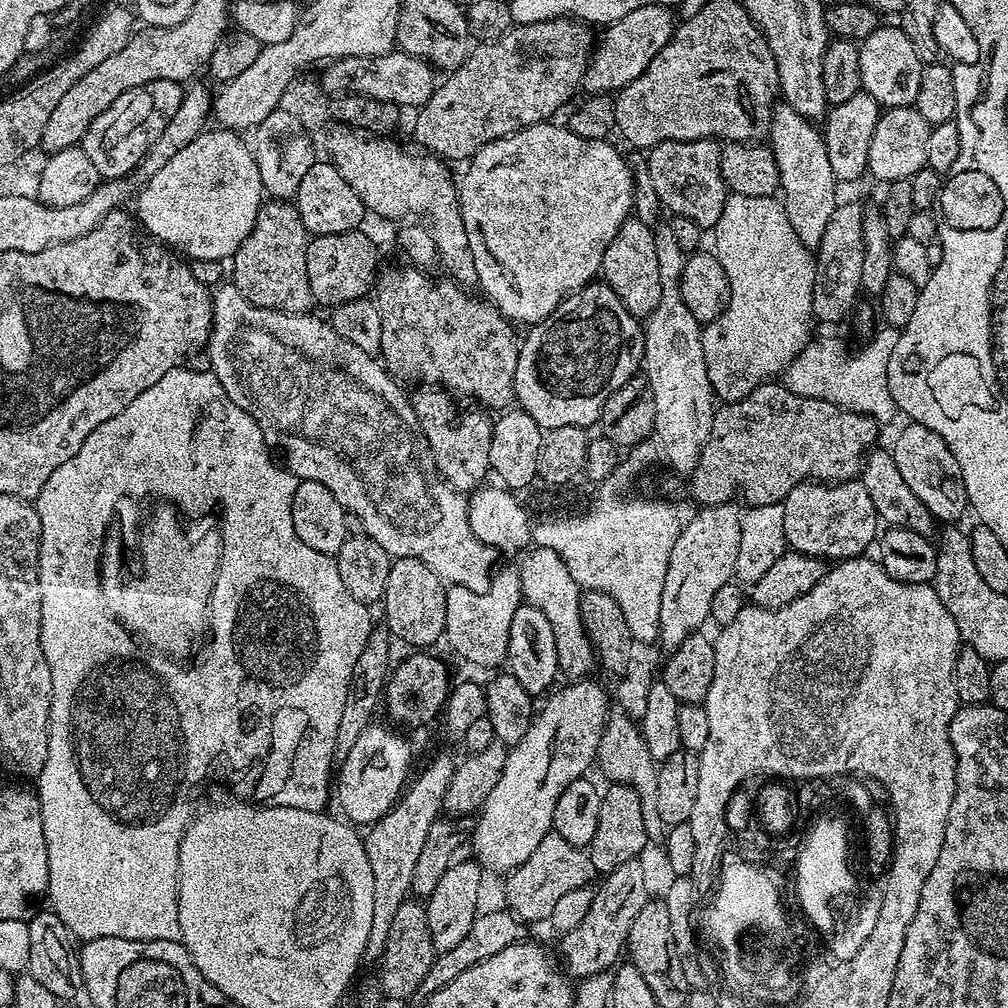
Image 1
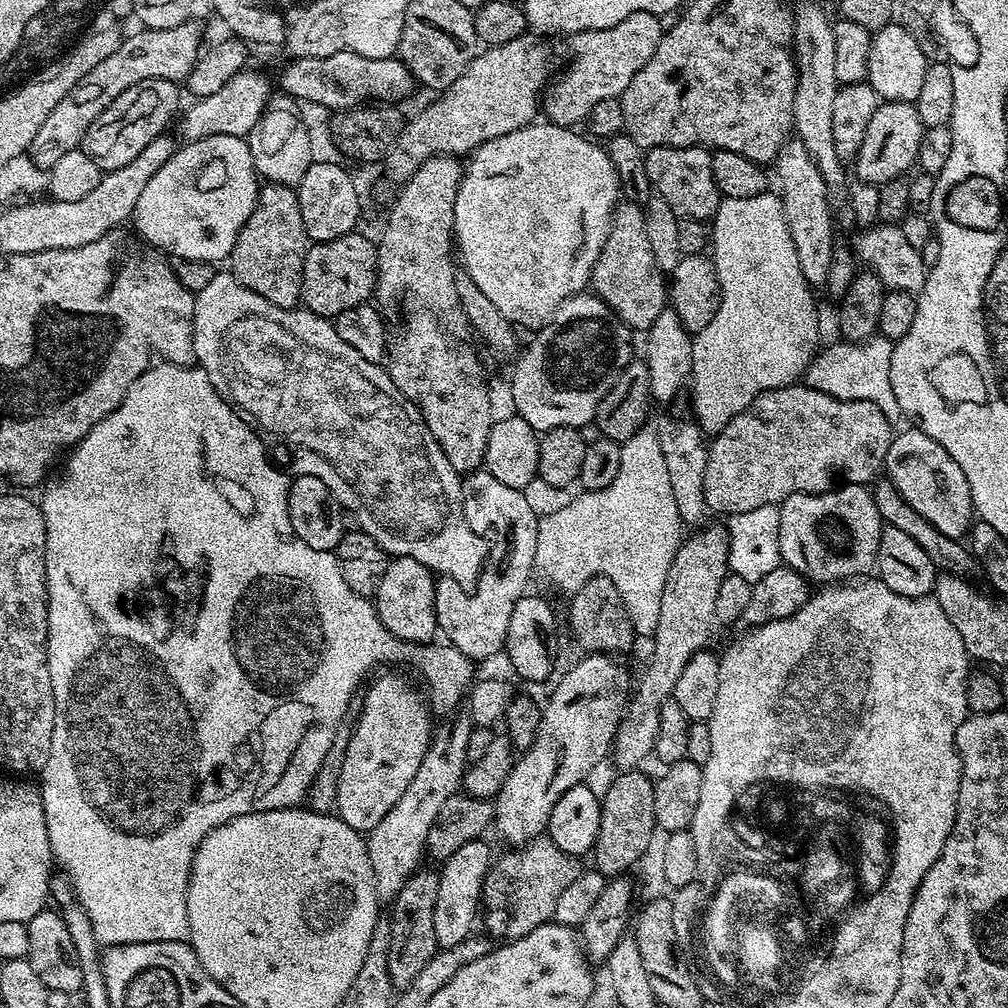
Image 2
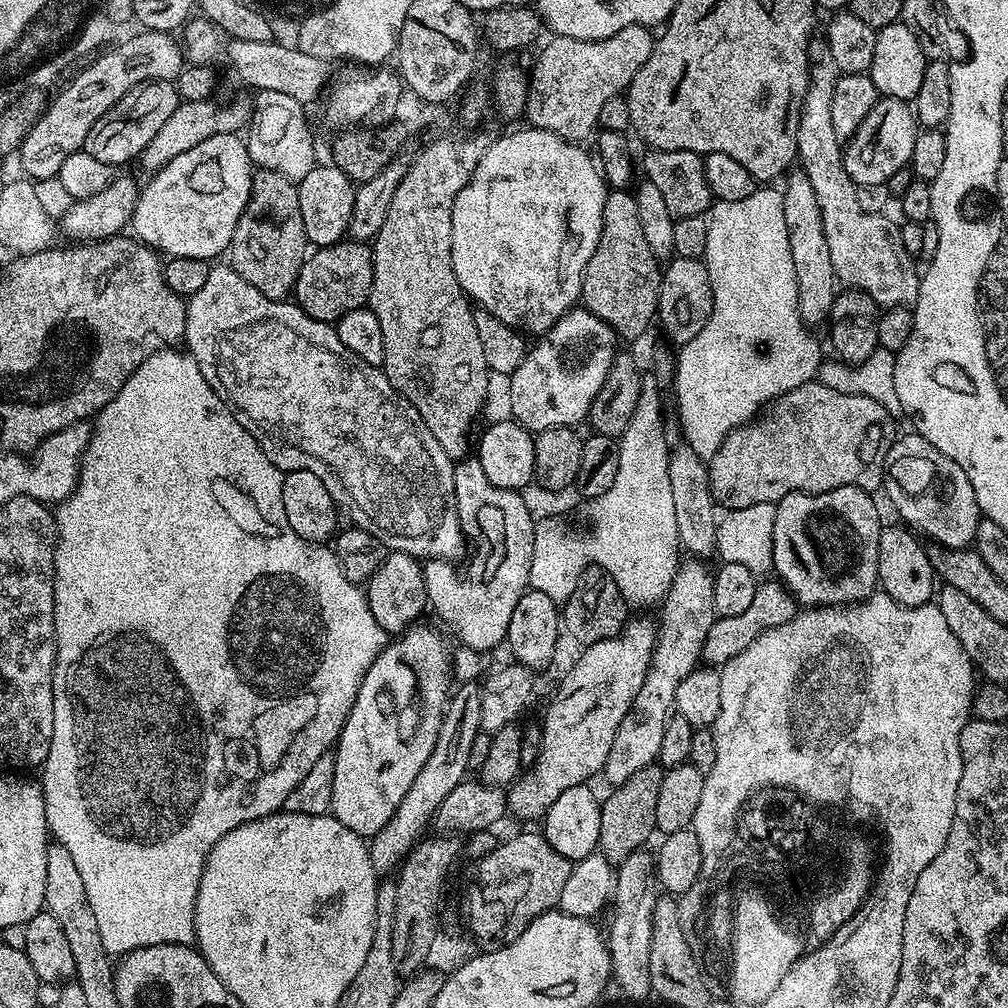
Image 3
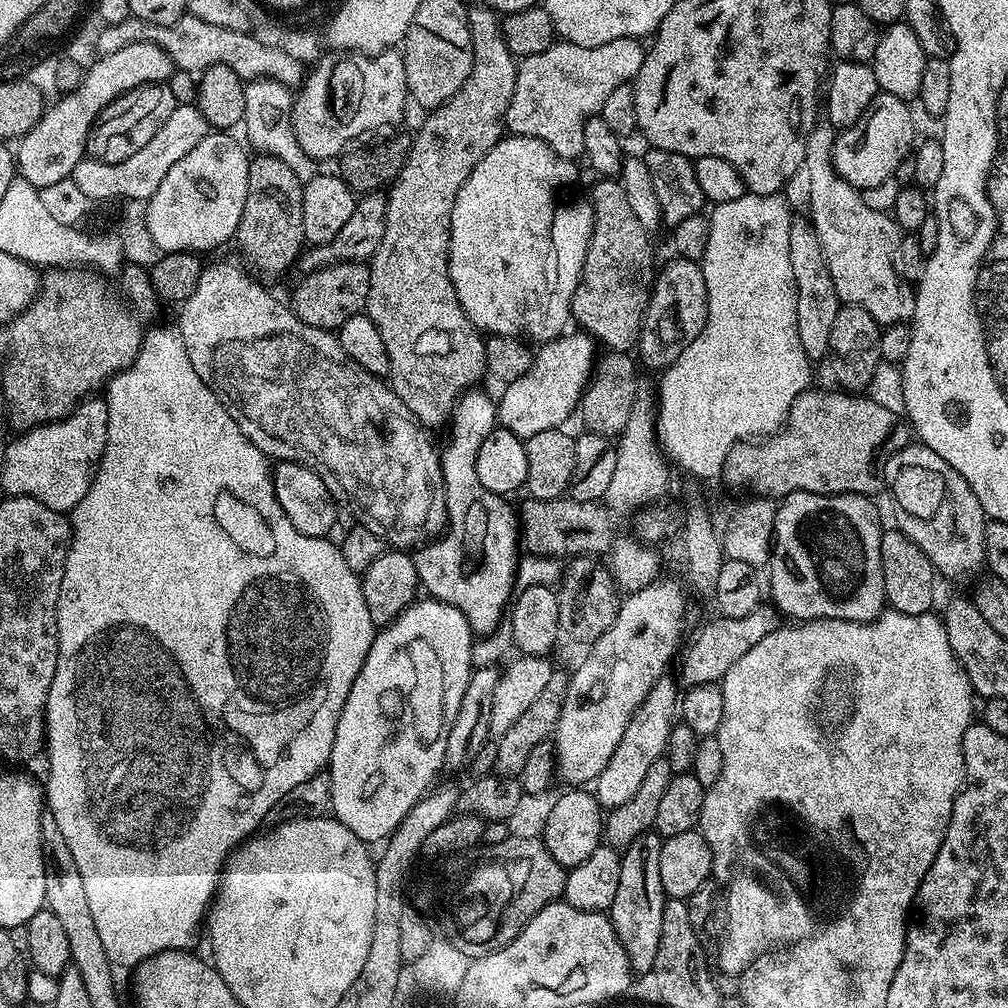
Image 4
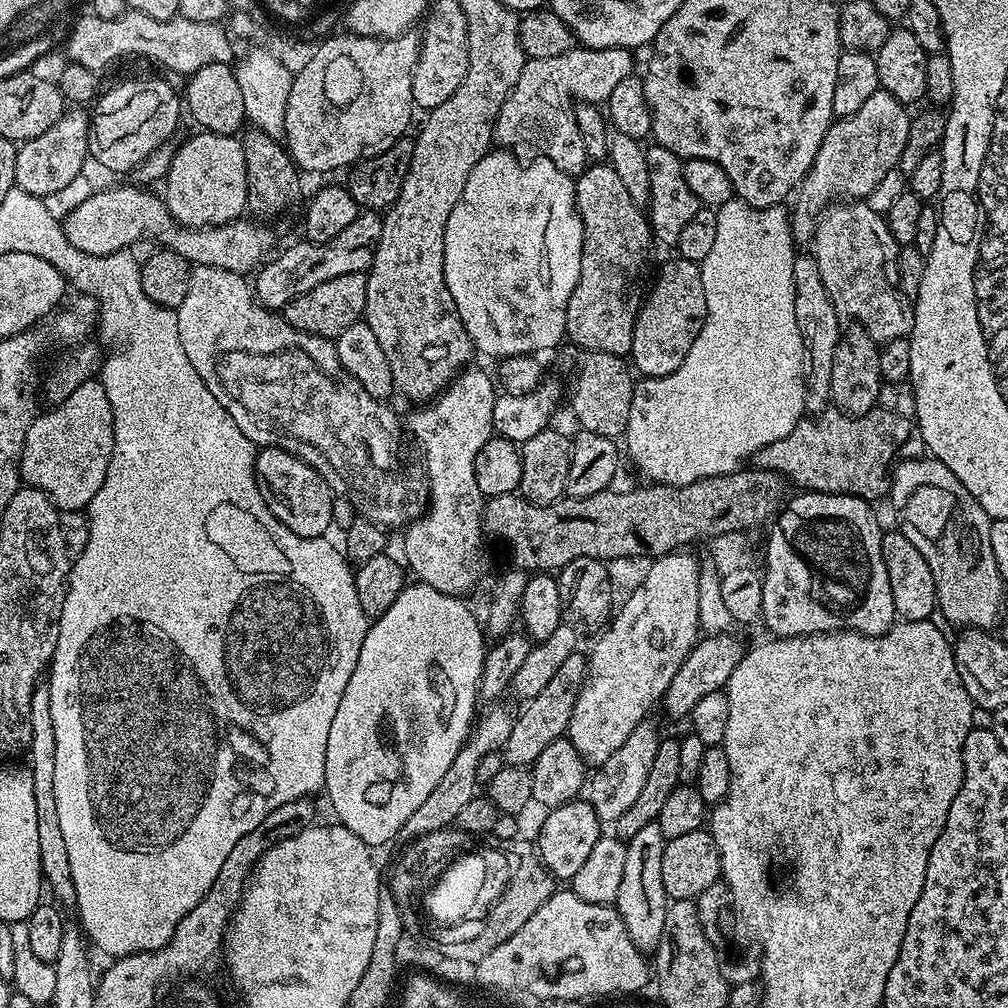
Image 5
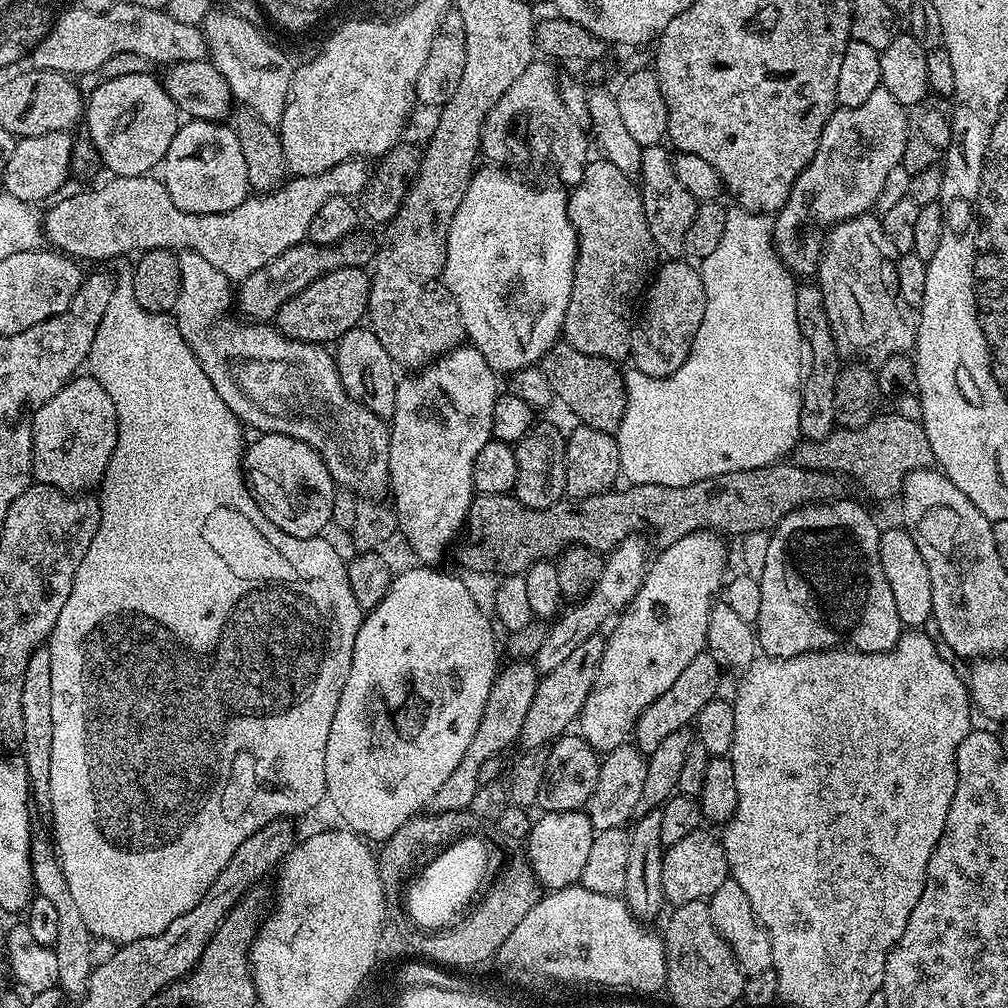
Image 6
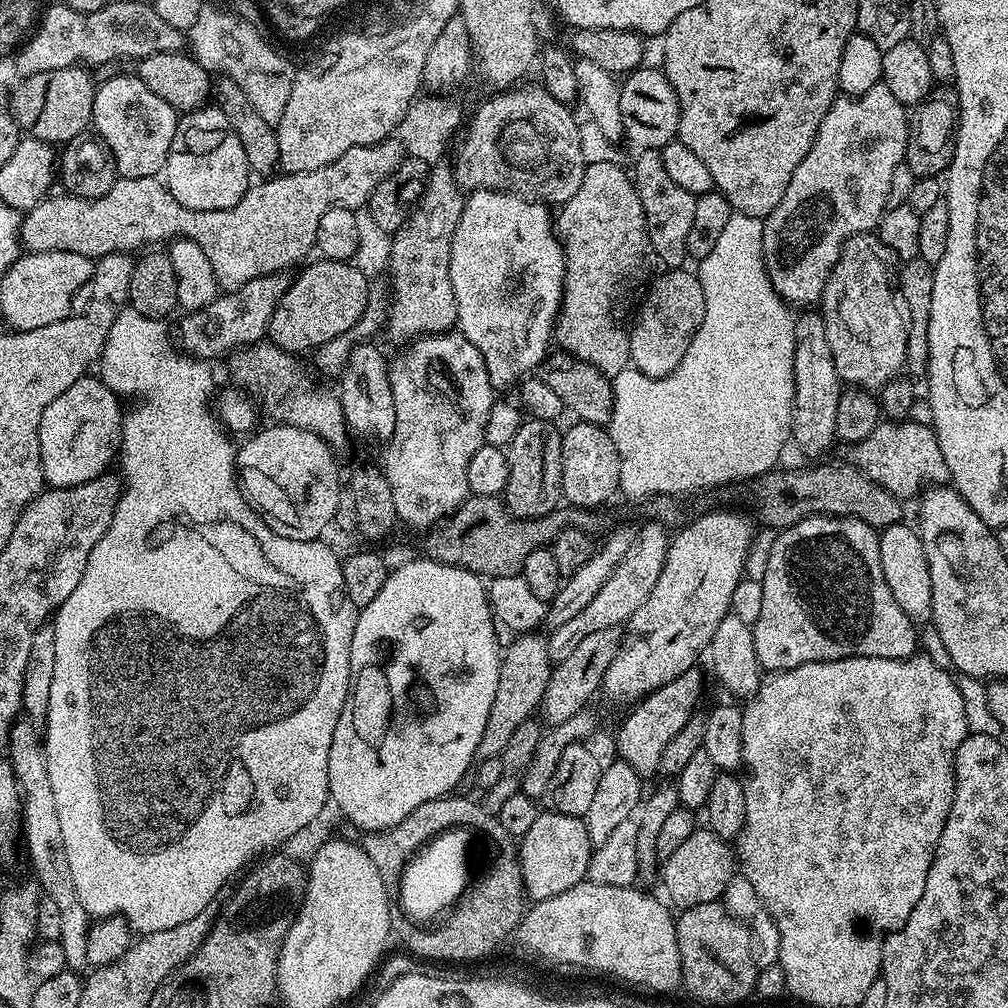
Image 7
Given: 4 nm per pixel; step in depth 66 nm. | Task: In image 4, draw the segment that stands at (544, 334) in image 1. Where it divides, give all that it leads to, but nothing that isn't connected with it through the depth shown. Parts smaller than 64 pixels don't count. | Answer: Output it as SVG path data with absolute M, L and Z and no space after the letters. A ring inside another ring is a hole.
M583 330L575 331L541 343L535 349L530 370L503 389L504 397L498 400L499 427L526 441L534 434L542 434L542 430L567 425L567 420L580 407L580 399L584 397L598 360L597 341Z

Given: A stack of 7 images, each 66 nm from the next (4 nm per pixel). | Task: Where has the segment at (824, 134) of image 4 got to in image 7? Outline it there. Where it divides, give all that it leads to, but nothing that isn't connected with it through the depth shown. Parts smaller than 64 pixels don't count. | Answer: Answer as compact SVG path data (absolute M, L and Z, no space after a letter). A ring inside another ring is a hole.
M879 235L851 236L845 242L826 282L818 311L824 318L834 366L845 385L856 390L879 390L901 375L910 310L906 310L906 298L900 293L893 257Z

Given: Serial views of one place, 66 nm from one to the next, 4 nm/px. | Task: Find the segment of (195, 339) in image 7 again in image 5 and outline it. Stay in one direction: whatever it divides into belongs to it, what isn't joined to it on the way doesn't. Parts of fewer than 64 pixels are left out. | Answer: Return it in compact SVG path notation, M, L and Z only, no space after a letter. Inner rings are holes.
M364 210L357 215L354 223L342 230L342 234L330 238L330 242L315 244L300 238L297 239L297 244L282 249L280 253L277 251L255 273L256 299L269 310L283 310L294 298L314 290L314 286L322 286L322 282L330 282L330 278L342 278L342 274L355 272L367 273L374 262L374 254L382 238L383 221L381 213Z

